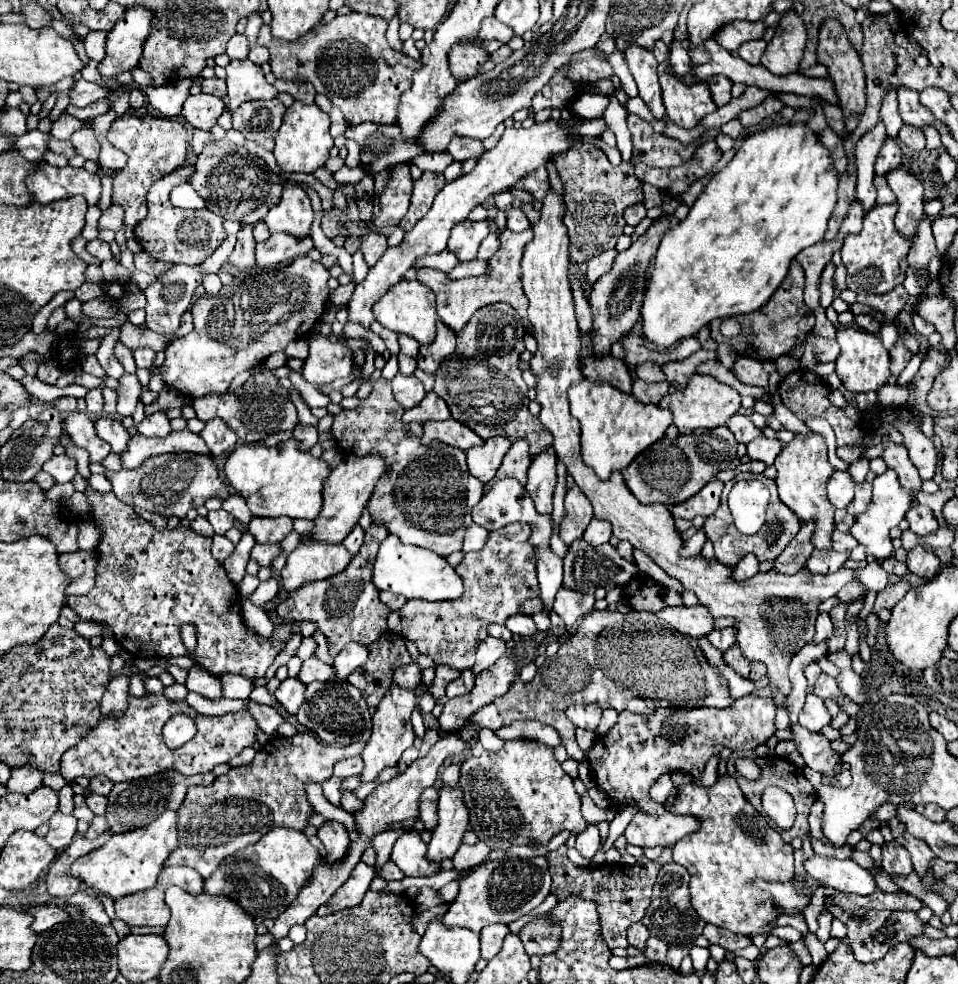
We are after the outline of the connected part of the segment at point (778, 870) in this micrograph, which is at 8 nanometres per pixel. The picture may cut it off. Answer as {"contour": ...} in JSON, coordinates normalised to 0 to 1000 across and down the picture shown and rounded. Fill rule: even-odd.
{"contour":[[[758,787],[758,789],[749,791],[749,795],[741,801],[722,799],[722,797],[706,799],[699,805],[699,811],[695,813],[693,819],[697,825],[722,827],[731,833],[731,843],[708,854],[706,860],[701,862],[704,876],[714,880],[720,886],[720,913],[724,917],[722,921],[729,927],[729,931],[739,939],[745,939],[745,941],[752,941],[752,943],[758,943],[766,949],[777,949],[777,951],[783,951],[783,949],[791,947],[793,943],[808,941],[814,927],[812,927],[812,923],[808,925],[804,911],[791,909],[791,904],[785,900],[785,896],[789,892],[795,892],[800,896],[825,894],[825,890],[829,890],[829,870],[827,870],[829,864],[802,837],[800,829],[789,825],[787,819],[777,811],[777,807],[772,805],[772,801],[768,797],[768,791]]]}

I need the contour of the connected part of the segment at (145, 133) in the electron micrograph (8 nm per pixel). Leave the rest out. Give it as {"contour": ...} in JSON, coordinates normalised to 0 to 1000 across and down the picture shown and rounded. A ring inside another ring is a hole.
{"contour":[[[132,116],[129,120],[123,120],[117,124],[113,132],[113,144],[134,157],[134,167],[125,173],[125,177],[119,181],[119,197],[117,205],[125,207],[129,211],[129,228],[142,230],[148,222],[152,222],[152,195],[157,189],[167,183],[169,179],[182,175],[184,171],[194,167],[196,150],[198,150],[198,138],[192,128],[192,124],[175,122],[171,118],[142,118]]]}

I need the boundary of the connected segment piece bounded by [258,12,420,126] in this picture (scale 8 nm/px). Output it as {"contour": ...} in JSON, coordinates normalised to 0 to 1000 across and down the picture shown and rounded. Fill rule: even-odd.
{"contour":[[[365,12],[359,16],[351,16],[344,24],[328,28],[324,35],[313,37],[307,43],[299,41],[286,41],[282,35],[282,26],[271,28],[269,45],[278,47],[282,51],[282,63],[284,63],[284,73],[288,79],[296,81],[319,81],[326,83],[330,93],[340,96],[359,116],[365,128],[378,126],[378,124],[390,124],[390,126],[413,126],[413,110],[418,106],[418,98],[422,91],[430,87],[430,75],[438,69],[436,61],[430,61],[422,57],[420,53],[413,53],[405,47],[403,43],[403,33],[405,22],[399,20],[397,16],[384,16],[384,14],[374,14]]]}

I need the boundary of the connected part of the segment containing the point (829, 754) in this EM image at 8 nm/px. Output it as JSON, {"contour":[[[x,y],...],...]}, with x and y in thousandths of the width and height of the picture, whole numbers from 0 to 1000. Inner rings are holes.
{"contour":[[[827,736],[827,754],[831,756],[831,762],[837,766],[843,780],[862,787],[873,783],[873,776],[877,768],[866,760],[866,754],[852,744],[841,744],[835,736]]]}

